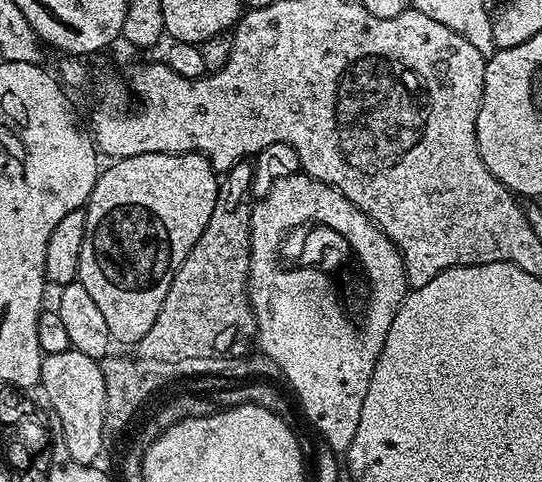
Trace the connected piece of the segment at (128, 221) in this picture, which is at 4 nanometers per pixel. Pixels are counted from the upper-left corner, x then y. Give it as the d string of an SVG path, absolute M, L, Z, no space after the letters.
M198 152L178 154L134 154L111 163L96 177L96 185L83 209L86 214L86 234L82 238L82 254L78 262L78 282L86 286L90 298L106 317L106 330L110 330L117 345L134 346L154 326L162 298L174 282L174 274L186 262L186 254L194 250L194 242L202 238L206 222L214 211L220 181L205 156Z

